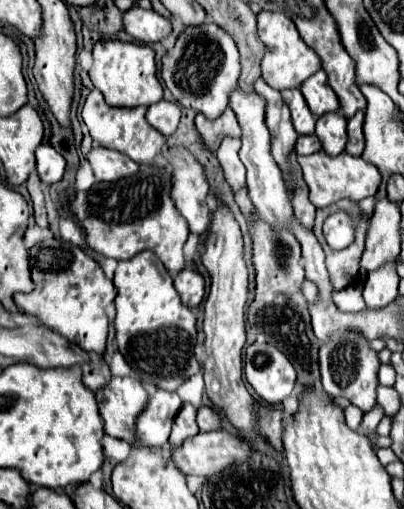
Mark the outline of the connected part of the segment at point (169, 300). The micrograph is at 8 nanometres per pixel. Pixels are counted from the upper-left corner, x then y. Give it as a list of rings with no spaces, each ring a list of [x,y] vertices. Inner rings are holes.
[[[143,251],[133,259],[119,261],[113,285],[117,287],[115,329],[119,353],[141,381],[165,391],[177,391],[183,381],[201,369],[201,365],[193,355],[197,343],[195,317],[191,309],[181,303],[173,287],[173,277],[155,253]]]

